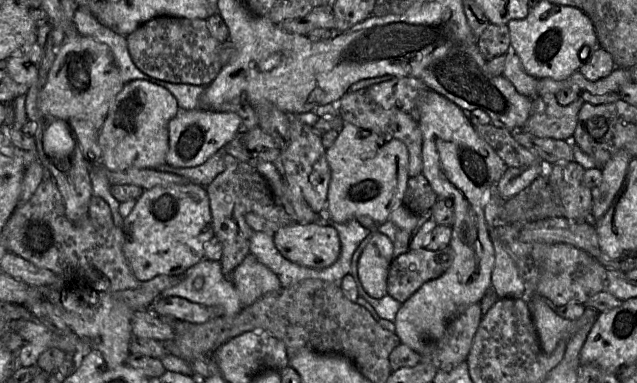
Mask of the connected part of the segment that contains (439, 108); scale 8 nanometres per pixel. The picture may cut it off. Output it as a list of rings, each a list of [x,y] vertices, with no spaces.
[[[431,90],[424,92],[418,100],[416,111],[419,115],[418,123],[423,137],[422,173],[438,199],[451,201],[454,209],[450,241],[450,246],[454,252],[452,264],[441,277],[424,283],[410,298],[402,303],[395,318],[395,333],[398,335],[400,343],[406,344],[421,354],[428,343],[443,336],[448,323],[456,315],[469,305],[479,303],[491,287],[495,254],[485,219],[484,207],[492,187],[497,186],[508,166],[469,124],[464,111],[442,95]]]

